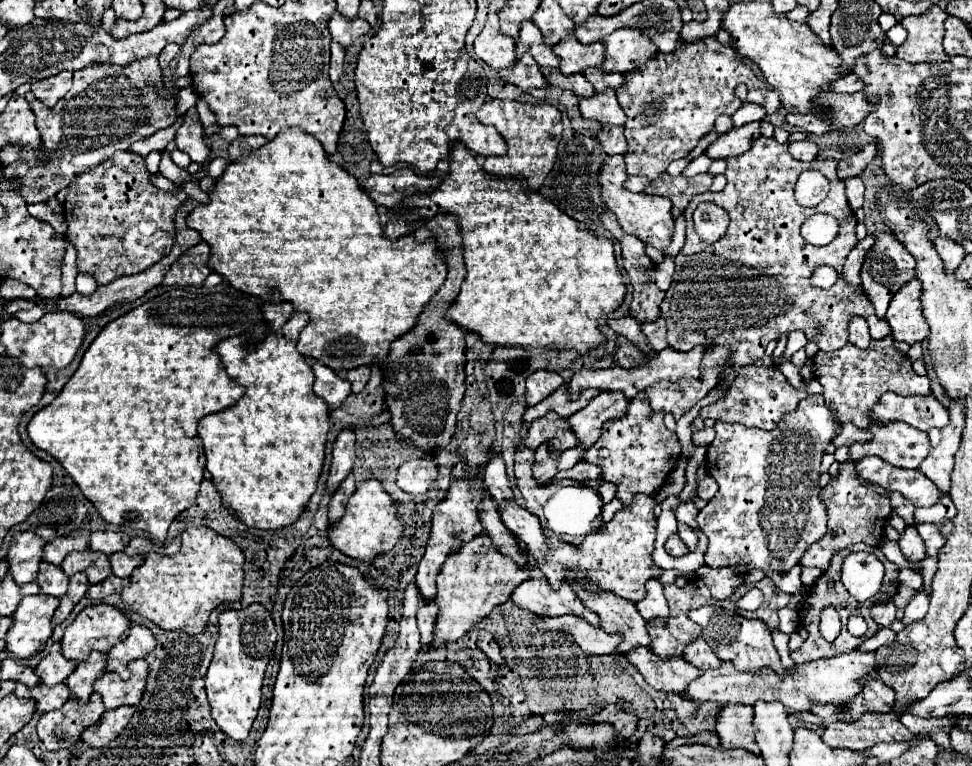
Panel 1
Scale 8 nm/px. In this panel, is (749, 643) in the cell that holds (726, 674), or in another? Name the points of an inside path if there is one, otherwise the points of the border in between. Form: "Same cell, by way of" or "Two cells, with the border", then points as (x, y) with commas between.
Two cells, with the border (723, 661), (731, 662), (736, 670), (744, 671), (745, 673), (760, 673), (762, 670), (768, 669), (776, 673), (777, 677), (783, 678), (786, 670)

